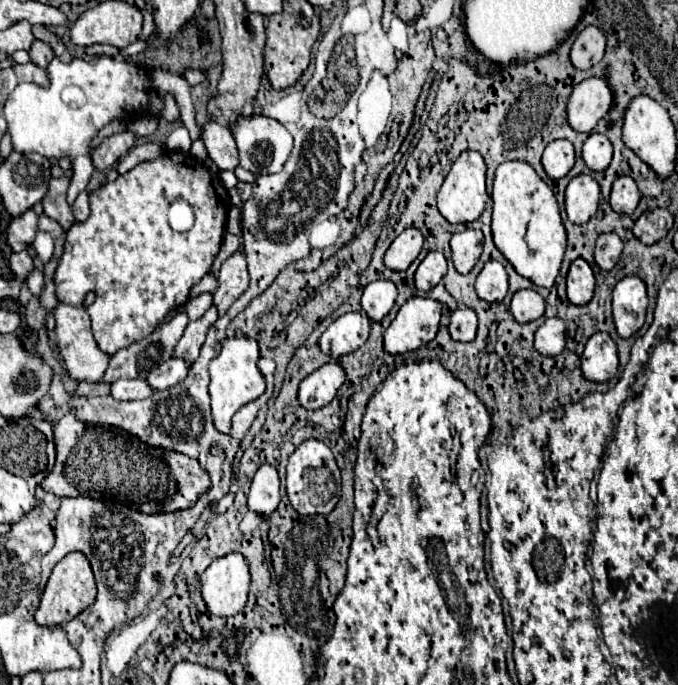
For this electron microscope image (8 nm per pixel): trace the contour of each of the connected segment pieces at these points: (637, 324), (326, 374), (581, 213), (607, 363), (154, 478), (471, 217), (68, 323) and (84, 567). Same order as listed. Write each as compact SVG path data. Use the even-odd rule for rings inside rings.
M638 276L622 278L612 294L612 308L614 308L614 326L622 338L632 336L638 332L646 318L646 284Z
M328 362L300 382L298 402L308 410L318 410L332 402L344 380L346 370L336 362Z
M580 174L570 180L566 188L566 214L574 224L586 224L598 210L600 204L600 186L588 176Z
M596 332L584 348L582 372L592 382L606 382L618 372L618 350L608 332Z
M68 412L54 426L54 442L56 464L42 482L42 488L60 498L92 496L94 500L118 502L144 514L160 514L192 508L212 486L208 472L198 460L176 450L142 444L118 428L80 422L76 412ZM64 468L68 476L64 476Z
M466 150L458 156L452 170L448 172L440 192L438 192L438 210L450 224L468 224L482 216L486 210L488 190L486 190L486 164L480 152Z
M58 304L54 308L56 316L56 338L58 338L58 350L66 362L68 374L76 380L86 380L86 382L100 382L106 368L108 360L112 358L110 354L102 352L100 346L96 344L90 328L90 316L84 312L84 308L72 308L72 304Z
M70 552L68 556L64 556L64 560L60 560L54 566L50 574L50 580L42 592L40 606L36 610L36 622L40 626L66 624L72 618L76 618L84 608L94 604L94 600L96 600L96 582L94 582L94 574L88 564L88 558L82 552Z

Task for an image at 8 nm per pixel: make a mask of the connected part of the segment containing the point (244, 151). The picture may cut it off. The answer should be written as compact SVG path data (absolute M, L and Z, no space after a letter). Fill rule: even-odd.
M256 114L250 118L242 118L230 130L236 138L238 152L240 152L240 166L254 172L254 174L274 174L280 172L292 152L292 136L290 132L274 118Z

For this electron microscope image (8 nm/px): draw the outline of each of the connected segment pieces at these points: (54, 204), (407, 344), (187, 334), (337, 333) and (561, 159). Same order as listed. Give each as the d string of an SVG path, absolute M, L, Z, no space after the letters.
M52 178L50 188L44 196L44 212L48 218L56 220L64 230L68 230L72 224L76 224L72 216L72 208L66 202L66 190L68 190L68 178Z
M410 298L384 332L384 350L404 354L422 348L436 338L442 304L432 298Z
M212 306L212 308L208 308L208 312L206 312L202 318L198 318L198 320L194 320L194 322L188 322L188 326L186 326L186 330L184 330L184 336L180 338L180 342L178 342L176 350L174 350L174 354L176 354L178 358L184 358L186 362L192 364L192 362L200 356L200 348L202 348L202 344L204 344L204 340L206 340L208 328L210 328L216 320L218 320L218 312L216 312L216 308Z
M348 312L336 318L320 336L320 348L334 360L360 348L370 334L370 320L362 312Z
M554 140L542 154L542 166L550 178L564 178L574 166L574 146L568 140Z

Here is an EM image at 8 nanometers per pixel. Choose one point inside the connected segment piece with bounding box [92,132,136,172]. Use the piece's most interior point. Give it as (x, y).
(106, 155)

